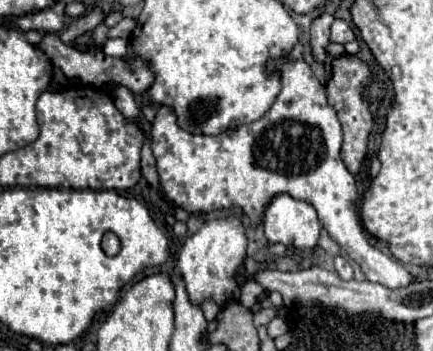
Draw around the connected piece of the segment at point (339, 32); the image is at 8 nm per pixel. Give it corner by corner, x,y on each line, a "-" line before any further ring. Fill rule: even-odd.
335,19
333,25
331,25
331,37
329,37
333,43
347,43
347,41
353,41
353,31
349,29
349,25
341,19

